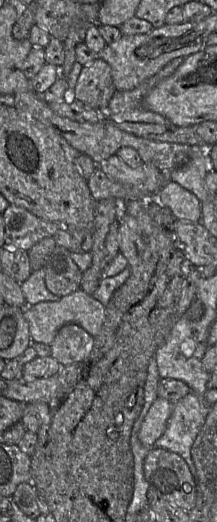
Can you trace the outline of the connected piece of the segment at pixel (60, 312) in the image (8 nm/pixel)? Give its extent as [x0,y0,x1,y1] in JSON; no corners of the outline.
[23,290,106,345]

